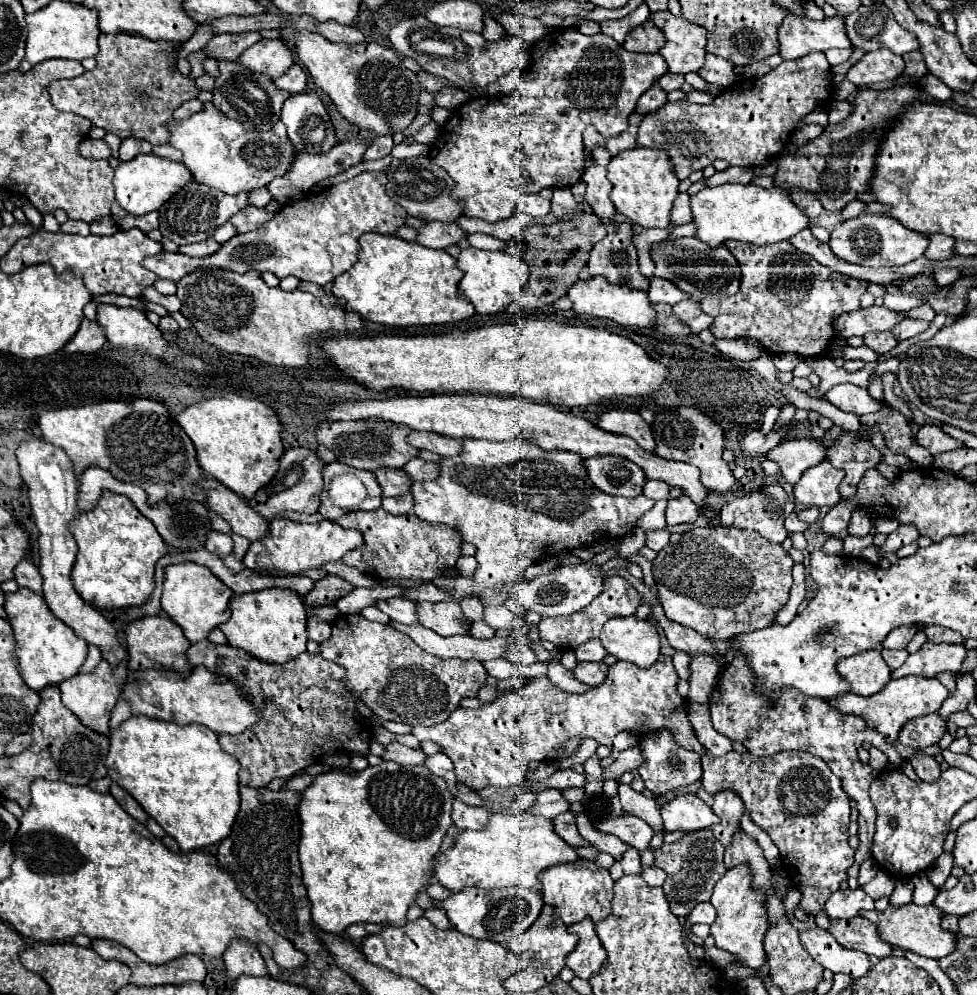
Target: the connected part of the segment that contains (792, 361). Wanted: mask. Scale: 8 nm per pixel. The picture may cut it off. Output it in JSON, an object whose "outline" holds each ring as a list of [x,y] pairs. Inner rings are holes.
{"outline":[[[782,353],[774,357],[774,365],[778,371],[792,371],[804,357],[796,355],[796,353]]]}

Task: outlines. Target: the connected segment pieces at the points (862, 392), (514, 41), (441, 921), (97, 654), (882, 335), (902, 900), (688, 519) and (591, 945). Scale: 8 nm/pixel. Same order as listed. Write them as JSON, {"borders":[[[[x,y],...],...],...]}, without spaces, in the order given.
{"borders":[[[[836,385],[824,395],[824,399],[828,399],[838,409],[846,413],[854,413],[854,415],[874,413],[882,407],[882,403],[870,397],[866,389],[856,387],[856,385]]],[[[424,15],[404,19],[390,27],[388,39],[394,51],[404,57],[412,57],[426,73],[444,77],[464,91],[486,89],[488,83],[496,81],[500,75],[516,67],[528,67],[530,63],[528,59],[524,59],[524,53],[528,53],[530,49],[526,41],[516,35],[502,37],[500,41],[486,41],[480,33],[460,31],[454,27],[438,27],[430,23]]],[[[428,909],[428,911],[424,911],[424,917],[428,919],[428,921],[432,921],[438,929],[450,929],[450,923],[448,923],[448,917],[444,915],[444,911],[440,911],[440,909]]],[[[90,645],[88,647],[88,657],[86,657],[84,665],[80,667],[80,671],[92,671],[100,663],[100,659],[102,659],[102,651],[96,645]]],[[[870,331],[862,339],[864,339],[864,345],[870,347],[870,349],[874,349],[878,355],[888,353],[890,349],[896,347],[896,339],[894,339],[892,331]]],[[[898,879],[896,881],[896,889],[892,891],[890,895],[890,903],[892,905],[906,905],[912,901],[912,891],[914,891],[914,885],[910,879]]],[[[680,495],[676,499],[668,499],[668,507],[666,507],[666,523],[668,525],[694,523],[698,515],[700,515],[698,507],[686,495]]],[[[584,919],[580,923],[568,925],[570,933],[576,933],[580,937],[576,949],[568,955],[566,965],[576,973],[580,979],[590,979],[592,973],[596,973],[602,963],[606,961],[606,951],[594,931],[592,919]]]]}

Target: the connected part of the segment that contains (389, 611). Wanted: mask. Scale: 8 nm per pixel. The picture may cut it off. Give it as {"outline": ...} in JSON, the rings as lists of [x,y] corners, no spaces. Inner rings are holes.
{"outline":[[[394,597],[386,601],[378,601],[376,607],[384,611],[392,621],[402,625],[420,625],[420,619],[416,615],[416,603],[404,597]]]}

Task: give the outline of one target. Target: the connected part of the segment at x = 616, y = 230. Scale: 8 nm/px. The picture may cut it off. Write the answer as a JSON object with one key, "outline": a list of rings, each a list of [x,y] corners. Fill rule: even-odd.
{"outline":[[[606,223],[608,235],[598,241],[588,259],[592,273],[602,273],[608,283],[624,283],[632,289],[648,291],[648,279],[638,269],[636,249],[632,245],[634,227],[630,223]]]}

